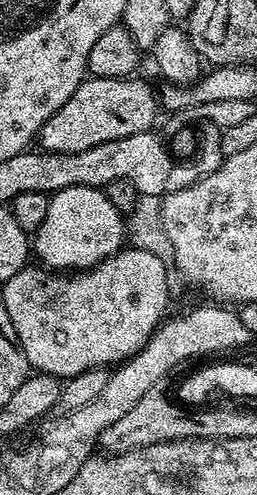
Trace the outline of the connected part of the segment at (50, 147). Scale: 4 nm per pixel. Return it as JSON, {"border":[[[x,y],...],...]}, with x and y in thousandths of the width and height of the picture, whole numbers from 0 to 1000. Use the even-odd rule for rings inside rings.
{"border":[[[370,156],[331,158],[327,166],[288,180],[272,204],[226,220],[163,253],[148,275],[148,289],[175,307],[210,311],[304,311],[323,303],[350,303],[374,293],[397,293],[401,287],[459,285],[463,279],[506,277],[510,271],[553,271],[595,263],[591,246],[607,240],[615,226],[615,192],[576,168],[556,168],[545,156],[502,156],[494,160],[381,160]]]}

